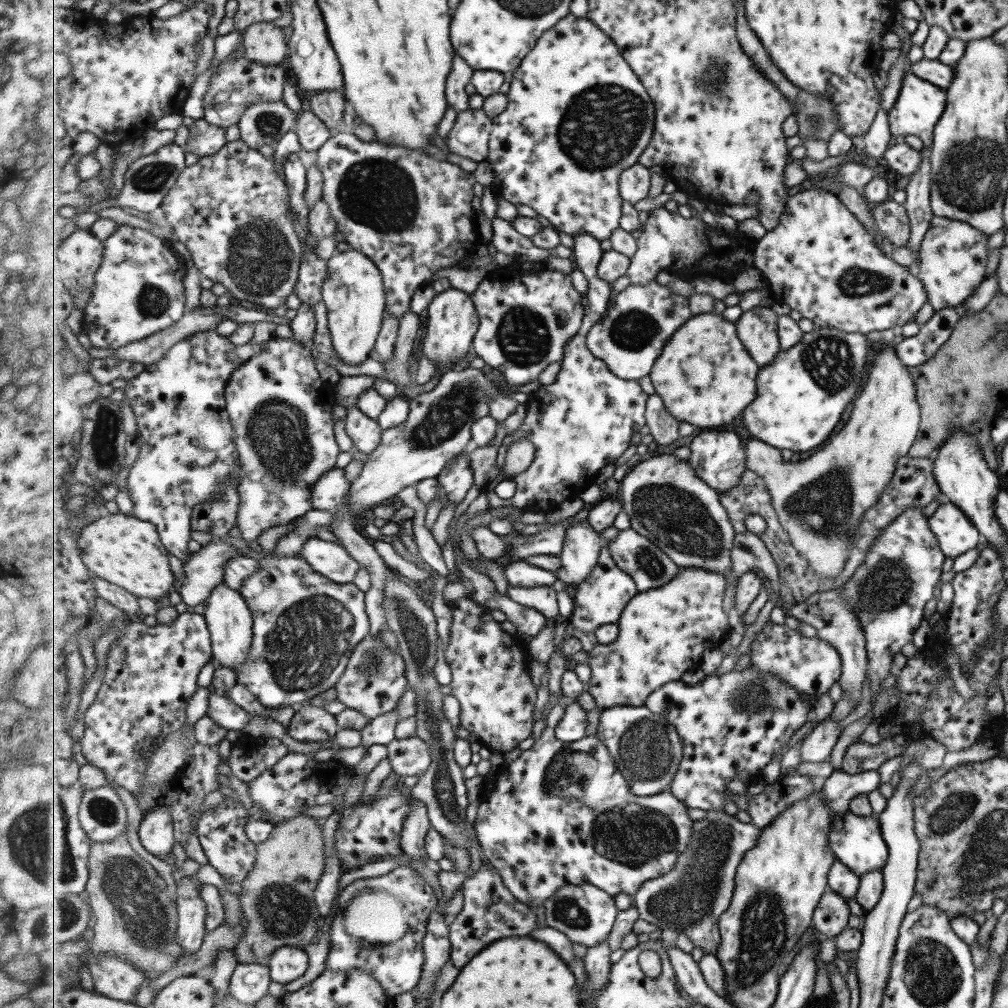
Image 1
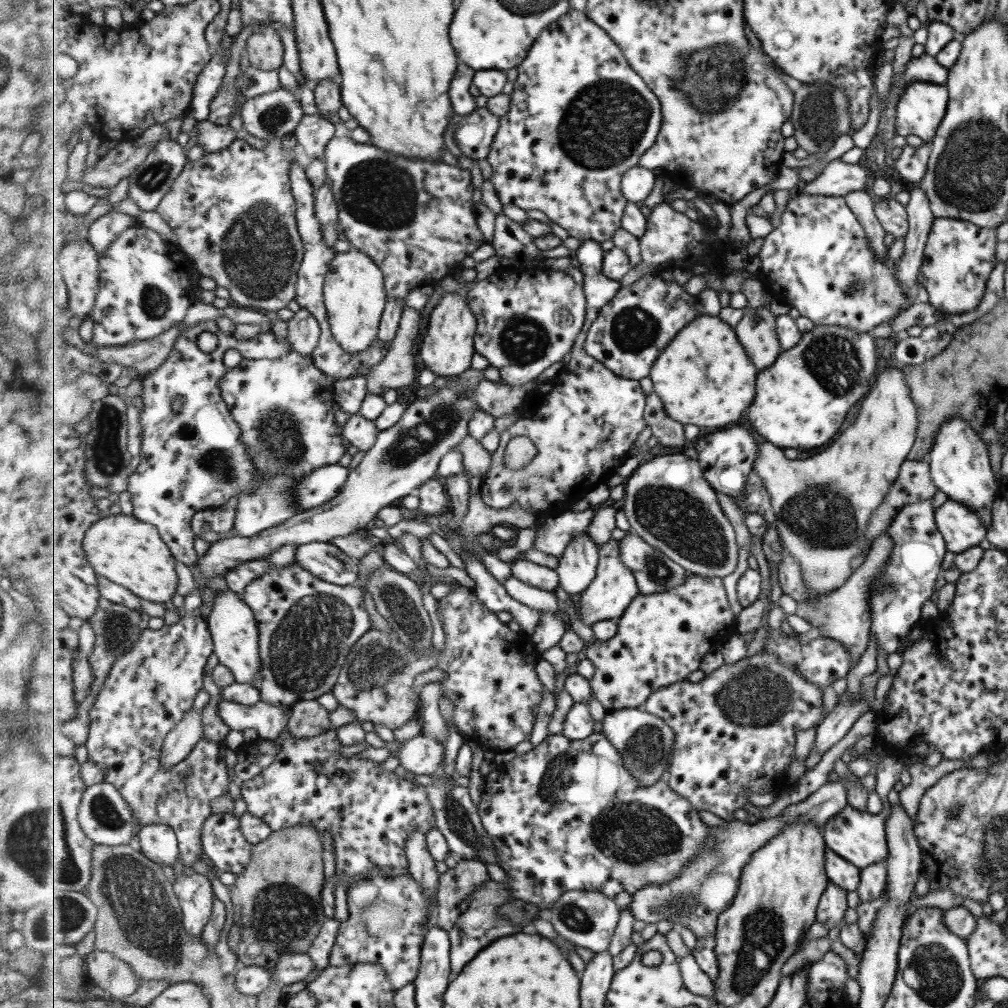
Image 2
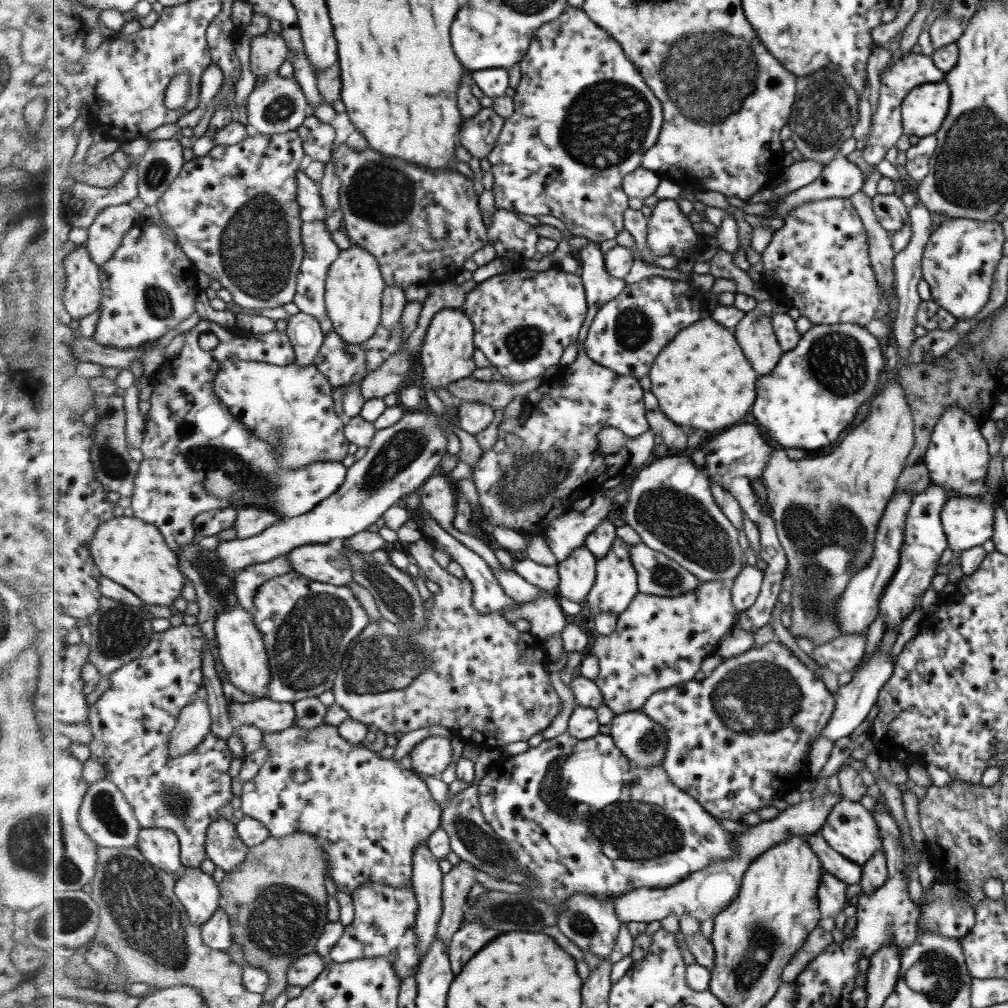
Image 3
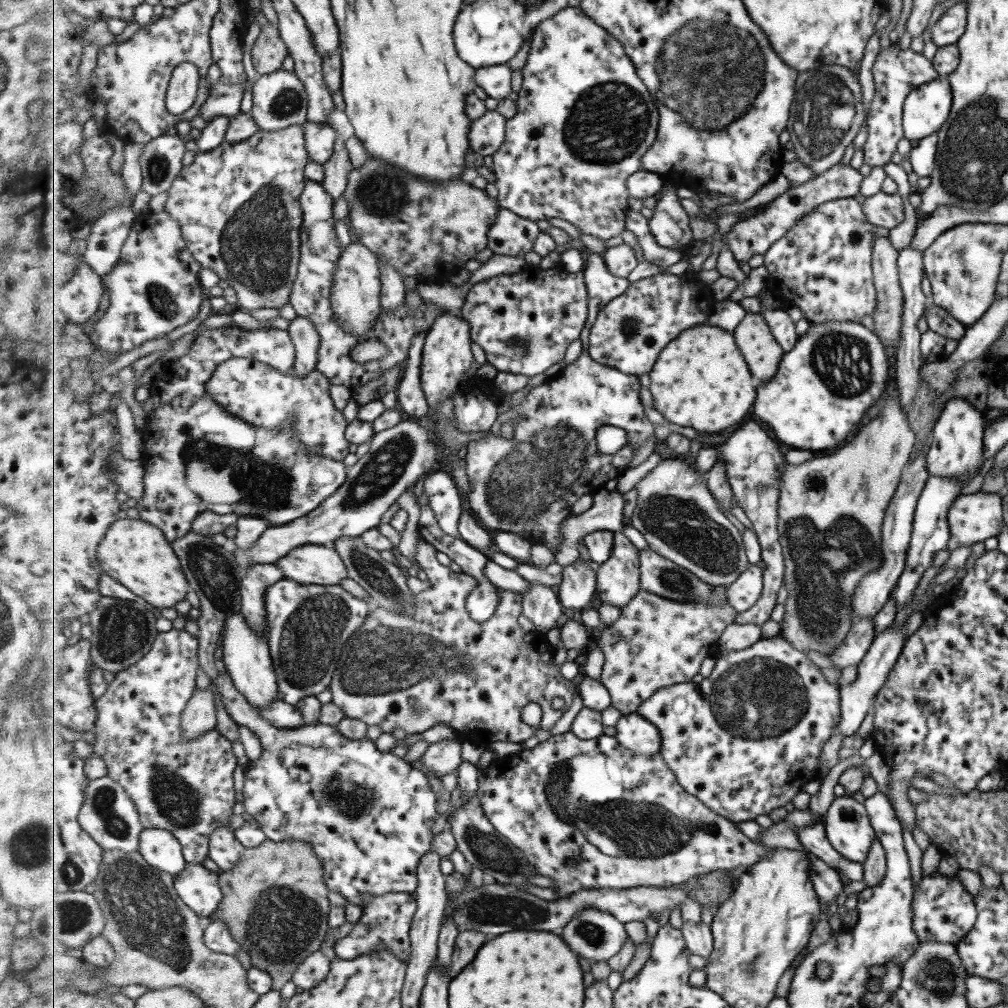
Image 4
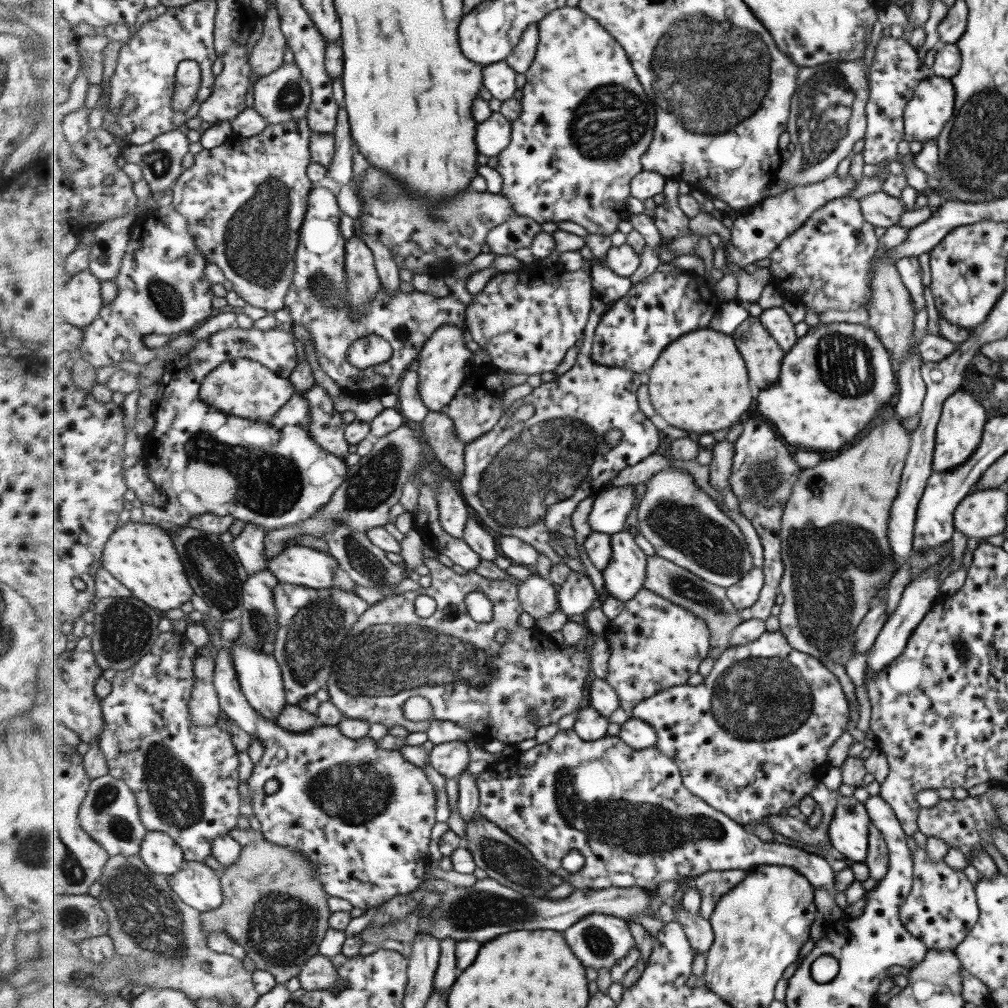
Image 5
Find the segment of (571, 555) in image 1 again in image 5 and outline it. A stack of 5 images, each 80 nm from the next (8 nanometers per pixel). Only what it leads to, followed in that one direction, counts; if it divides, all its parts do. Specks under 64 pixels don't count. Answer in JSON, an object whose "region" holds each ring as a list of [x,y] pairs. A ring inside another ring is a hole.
{"region":[[[573,571],[565,584],[558,587],[559,608],[565,615],[585,616],[600,603],[599,595],[590,576]]]}

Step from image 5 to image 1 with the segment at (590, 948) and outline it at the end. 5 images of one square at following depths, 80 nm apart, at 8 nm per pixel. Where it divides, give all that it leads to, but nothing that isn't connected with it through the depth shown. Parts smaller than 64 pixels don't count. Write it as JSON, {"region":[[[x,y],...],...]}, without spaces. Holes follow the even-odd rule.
{"region":[[[567,883],[555,896],[544,902],[546,924],[563,932],[572,943],[584,944],[588,947],[597,946],[608,940],[619,911],[615,897],[611,896],[610,892],[590,884]]]}

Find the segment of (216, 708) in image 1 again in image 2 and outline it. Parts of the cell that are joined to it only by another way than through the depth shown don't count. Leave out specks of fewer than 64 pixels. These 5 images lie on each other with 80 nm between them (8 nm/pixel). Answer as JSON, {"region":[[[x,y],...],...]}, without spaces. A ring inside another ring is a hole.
{"region":[[[221,699],[219,716],[233,730],[243,732],[254,728],[262,739],[277,739],[281,730],[287,730],[291,718],[291,712],[287,713],[285,707],[291,710],[291,705],[271,704],[261,700],[249,706]]]}

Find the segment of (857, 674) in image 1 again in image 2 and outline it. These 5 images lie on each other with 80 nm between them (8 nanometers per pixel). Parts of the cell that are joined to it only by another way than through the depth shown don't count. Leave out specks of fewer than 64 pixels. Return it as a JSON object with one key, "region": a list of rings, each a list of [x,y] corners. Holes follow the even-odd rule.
{"region":[[[889,525],[885,528],[885,531],[881,533],[881,535],[875,537],[875,539],[870,542],[870,548],[866,552],[866,556],[863,560],[863,563],[859,566],[853,567],[853,574],[849,576],[849,578],[846,579],[846,582],[842,584],[842,587],[840,587],[837,591],[829,592],[829,594],[826,594],[825,596],[815,596],[815,598],[809,598],[808,603],[802,602],[801,604],[798,604],[796,608],[796,615],[802,619],[804,619],[806,622],[808,622],[811,626],[814,626],[816,628],[816,635],[821,637],[827,637],[832,638],[833,640],[836,640],[837,642],[840,642],[841,644],[845,644],[846,648],[849,648],[849,651],[851,652],[851,661],[854,662],[854,664],[857,664],[857,660],[859,657],[863,654],[863,650],[865,650],[865,646],[867,644],[867,638],[870,635],[869,634],[869,613],[868,613],[868,606],[867,606],[867,594],[869,594],[869,588],[871,588],[871,584],[873,584],[874,576],[881,570],[883,570],[883,566],[885,566],[885,562],[887,562],[887,558],[889,558],[889,554],[891,554],[891,550],[893,550],[893,541],[891,541],[891,537],[887,535],[887,528],[889,528]]]}

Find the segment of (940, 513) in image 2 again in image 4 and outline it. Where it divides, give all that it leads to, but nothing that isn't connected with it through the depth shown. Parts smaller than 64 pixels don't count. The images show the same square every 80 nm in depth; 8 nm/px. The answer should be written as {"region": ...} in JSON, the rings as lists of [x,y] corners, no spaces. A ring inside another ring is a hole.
{"region":[[[980,490],[959,495],[949,505],[946,518],[949,526],[949,550],[983,543],[987,538],[997,537],[1001,530],[1002,500],[995,492]]]}

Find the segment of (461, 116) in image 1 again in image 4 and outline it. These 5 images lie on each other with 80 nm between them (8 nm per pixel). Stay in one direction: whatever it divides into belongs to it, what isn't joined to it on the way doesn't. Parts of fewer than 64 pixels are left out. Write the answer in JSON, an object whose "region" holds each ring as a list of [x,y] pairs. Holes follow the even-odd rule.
{"region":[[[489,110],[470,126],[470,145],[477,155],[493,156],[506,142],[508,119],[497,110]]]}

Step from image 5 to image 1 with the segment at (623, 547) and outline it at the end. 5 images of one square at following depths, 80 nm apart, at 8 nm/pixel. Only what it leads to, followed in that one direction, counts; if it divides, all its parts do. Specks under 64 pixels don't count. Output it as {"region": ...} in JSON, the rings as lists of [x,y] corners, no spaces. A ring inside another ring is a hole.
{"region":[[[609,546],[603,547],[599,558],[599,564],[595,570],[583,579],[583,584],[576,589],[574,599],[574,609],[568,617],[574,628],[583,632],[594,633],[604,624],[613,624],[622,619],[623,611],[640,594],[634,577],[627,572],[623,572],[617,565],[615,558],[611,557]]]}

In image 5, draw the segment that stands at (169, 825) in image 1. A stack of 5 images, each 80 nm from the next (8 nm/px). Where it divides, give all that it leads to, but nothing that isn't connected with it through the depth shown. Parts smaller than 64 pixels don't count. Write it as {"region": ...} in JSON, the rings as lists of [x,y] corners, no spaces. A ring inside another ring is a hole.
{"region":[[[148,831],[140,855],[153,872],[168,877],[182,871],[187,861],[182,846],[163,831]]]}

